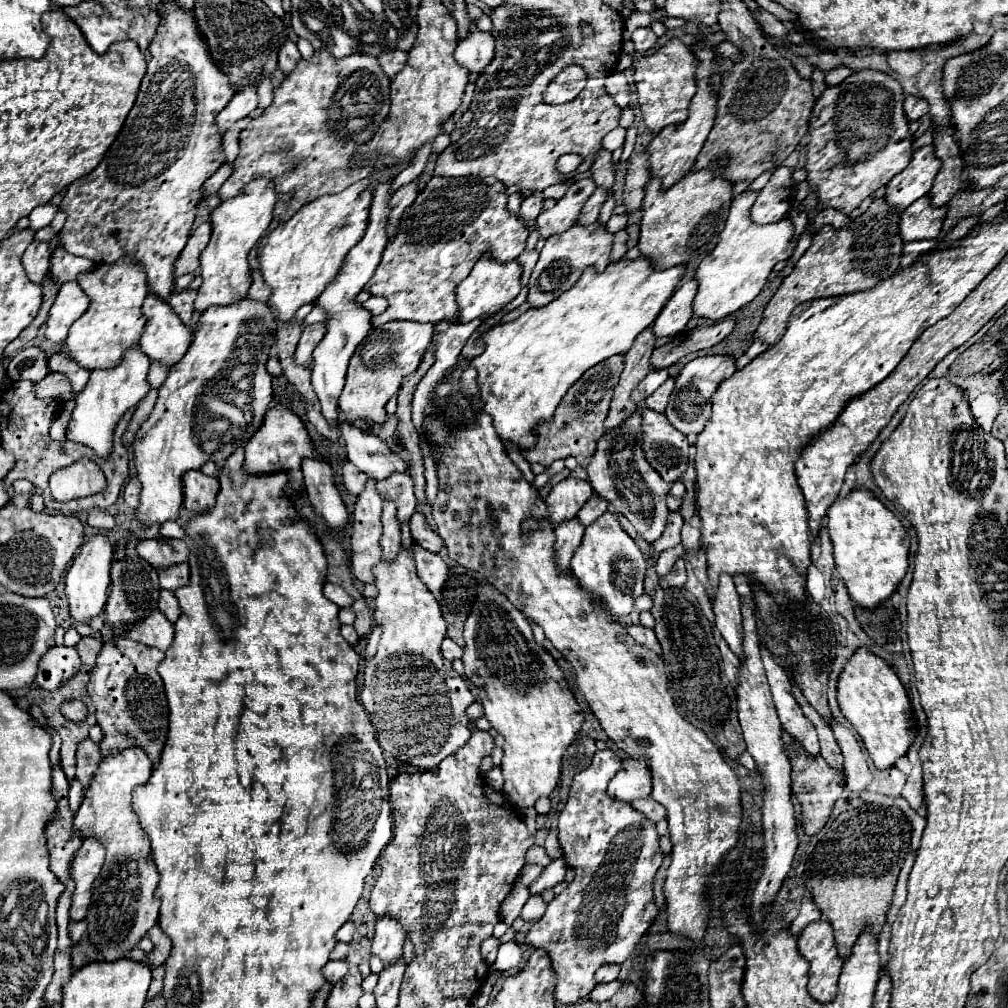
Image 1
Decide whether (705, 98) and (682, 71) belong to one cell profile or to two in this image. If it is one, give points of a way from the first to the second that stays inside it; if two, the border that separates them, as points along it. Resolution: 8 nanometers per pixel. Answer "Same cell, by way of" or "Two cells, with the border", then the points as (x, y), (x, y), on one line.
Two cells, with the border (657, 134), (663, 128), (670, 127), (670, 125), (678, 126), (687, 120), (691, 98), (697, 93), (696, 73), (700, 66), (700, 60), (692, 50)

